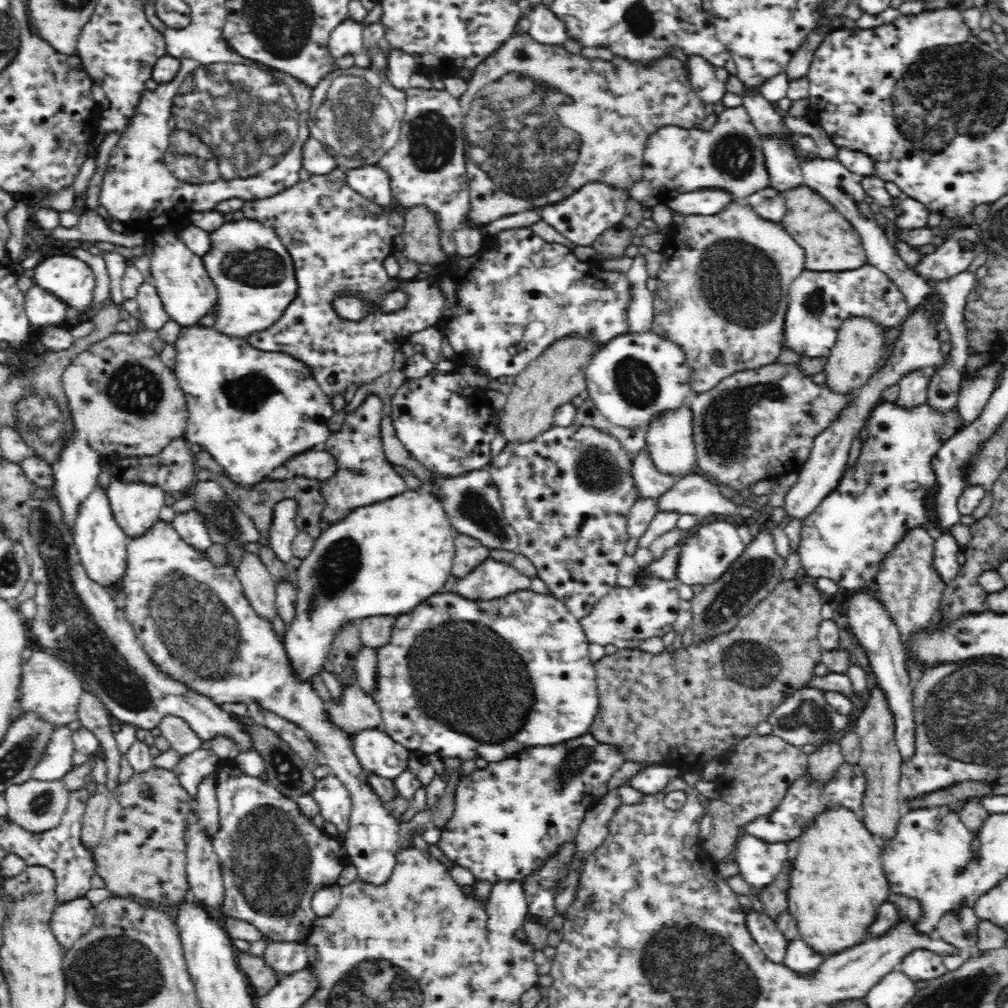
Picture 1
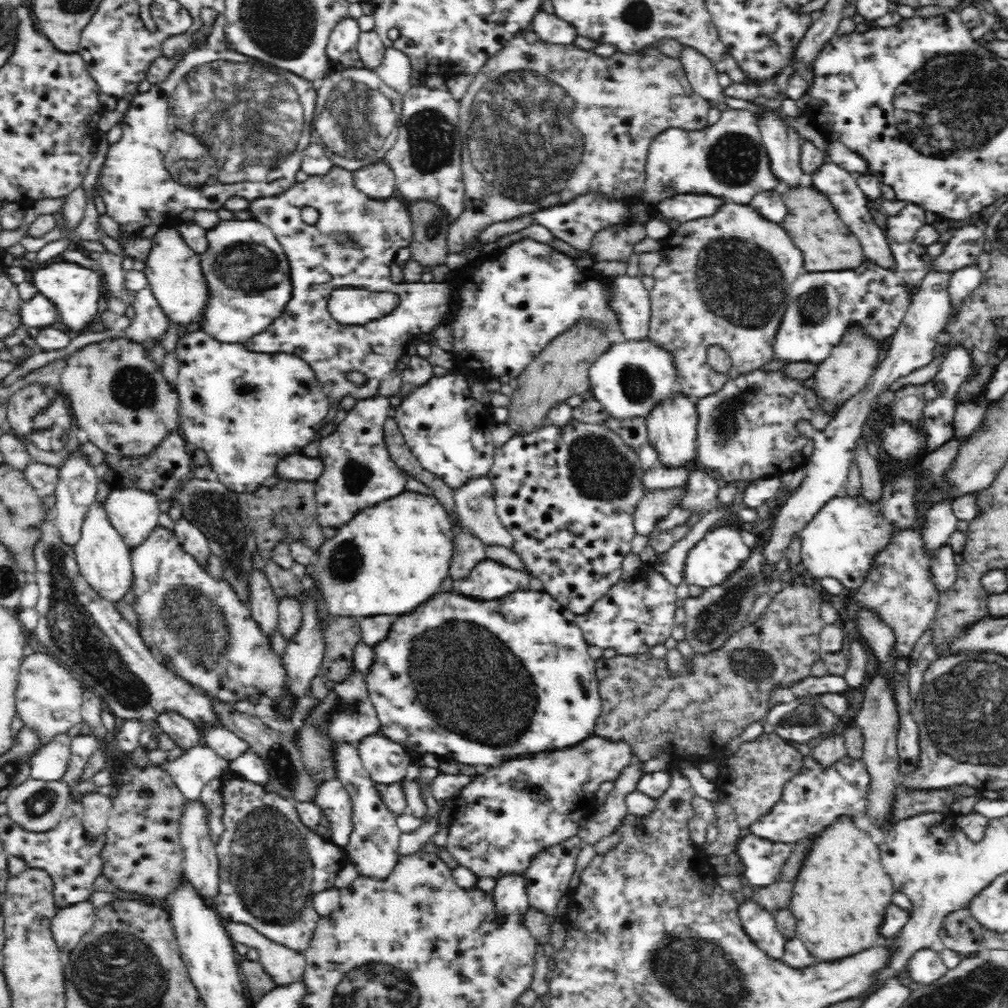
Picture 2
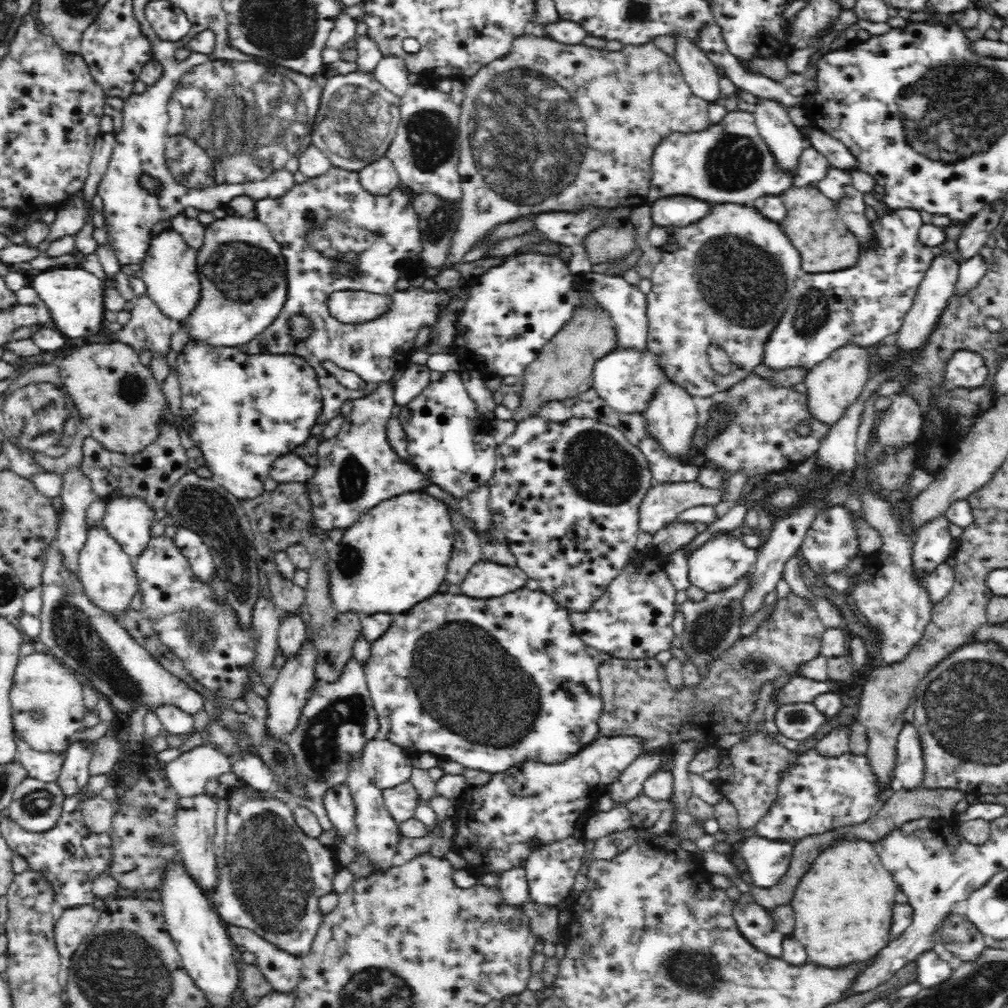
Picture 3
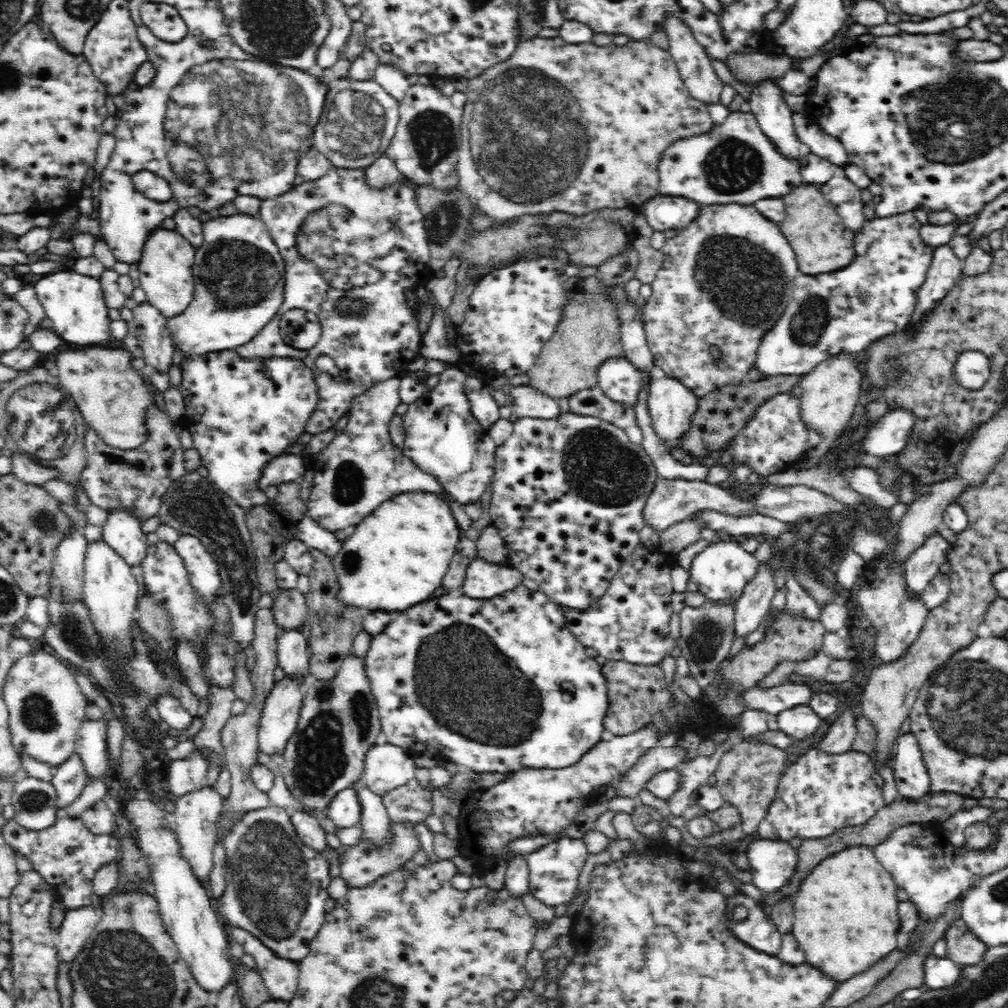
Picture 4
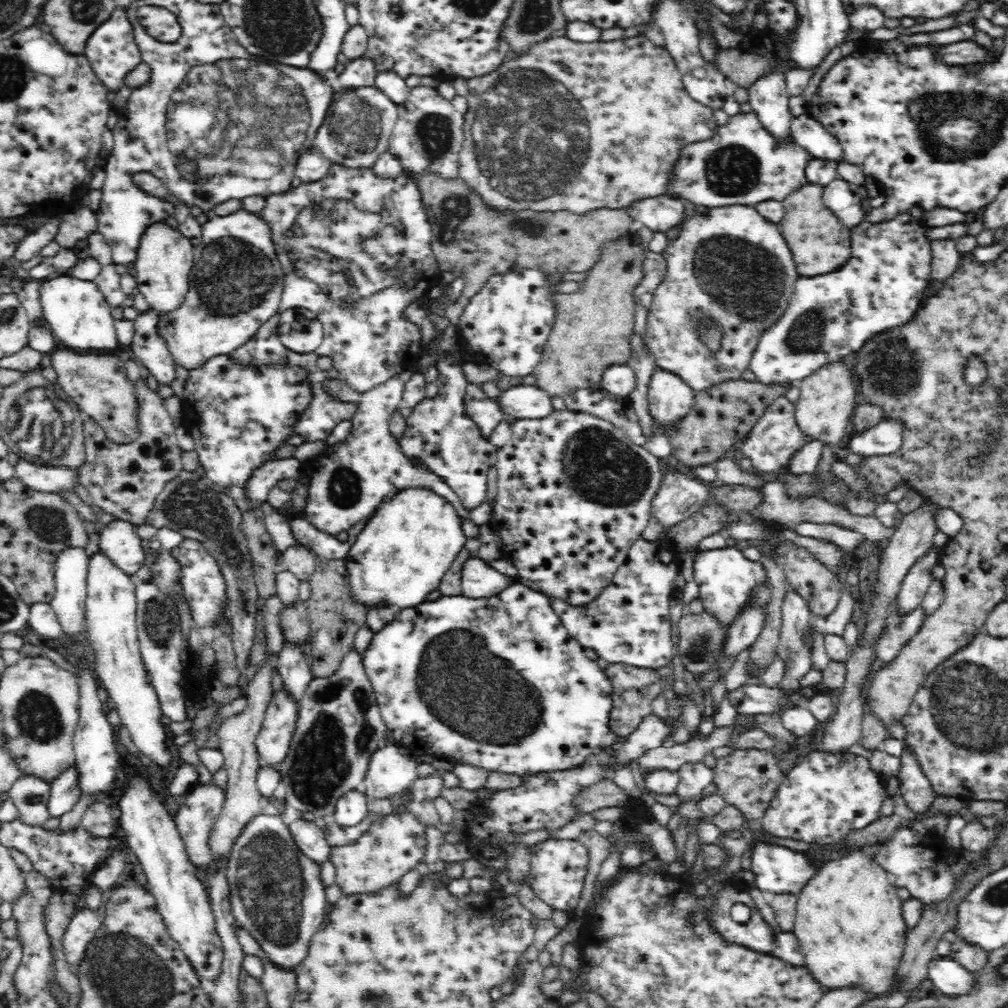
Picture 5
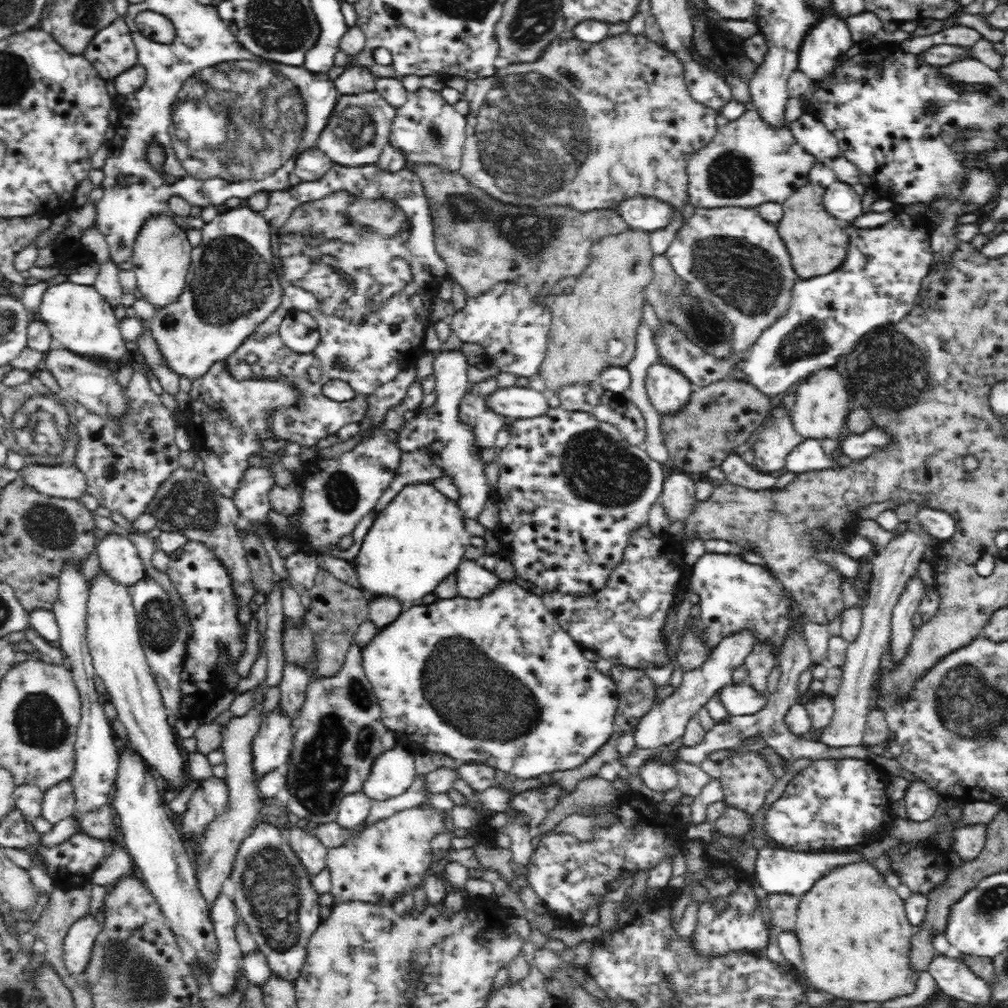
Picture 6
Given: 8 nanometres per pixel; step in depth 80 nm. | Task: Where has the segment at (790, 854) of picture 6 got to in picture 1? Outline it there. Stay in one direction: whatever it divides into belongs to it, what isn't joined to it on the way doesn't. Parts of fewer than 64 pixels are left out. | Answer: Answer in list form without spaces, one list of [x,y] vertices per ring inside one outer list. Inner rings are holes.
[[[742,833],[735,847],[739,874],[754,891],[770,886],[789,864],[784,842],[768,843]]]

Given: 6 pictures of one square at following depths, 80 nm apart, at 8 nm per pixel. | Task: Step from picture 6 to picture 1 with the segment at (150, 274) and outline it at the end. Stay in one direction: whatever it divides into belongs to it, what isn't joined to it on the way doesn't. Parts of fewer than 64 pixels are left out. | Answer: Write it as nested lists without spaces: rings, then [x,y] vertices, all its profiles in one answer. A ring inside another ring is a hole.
[[[155,233],[148,237],[152,249],[150,251],[151,268],[150,272],[152,277],[155,279],[154,284],[157,288],[157,292],[161,297],[164,309],[169,315],[169,318],[177,322],[180,327],[192,327],[198,325],[198,322],[210,314],[214,314],[215,308],[218,305],[219,293],[216,284],[210,279],[209,272],[205,268],[203,258],[190,252],[186,248],[185,244],[182,244],[180,240],[174,238],[174,234],[162,234]]]

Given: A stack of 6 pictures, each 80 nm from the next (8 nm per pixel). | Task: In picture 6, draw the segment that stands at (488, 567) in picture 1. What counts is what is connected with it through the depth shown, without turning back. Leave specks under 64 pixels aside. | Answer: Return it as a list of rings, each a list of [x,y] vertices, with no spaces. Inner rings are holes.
[[[462,560],[458,568],[458,596],[482,598],[493,593],[503,580],[474,560]]]

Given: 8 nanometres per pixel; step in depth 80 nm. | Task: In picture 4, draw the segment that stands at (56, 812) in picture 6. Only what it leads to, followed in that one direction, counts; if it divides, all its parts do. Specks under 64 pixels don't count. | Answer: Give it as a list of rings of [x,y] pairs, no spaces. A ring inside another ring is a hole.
[[[77,751],[70,754],[66,762],[57,766],[57,772],[51,784],[58,792],[59,809],[67,808],[72,804],[76,797],[82,794],[90,778],[84,760]]]

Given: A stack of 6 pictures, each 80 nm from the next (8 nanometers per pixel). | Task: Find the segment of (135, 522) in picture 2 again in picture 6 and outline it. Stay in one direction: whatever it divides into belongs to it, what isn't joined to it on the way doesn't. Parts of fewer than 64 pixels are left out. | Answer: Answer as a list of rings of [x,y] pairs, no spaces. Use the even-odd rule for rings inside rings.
[[[108,532],[102,540],[98,540],[95,550],[100,566],[114,579],[132,586],[146,576],[142,558],[128,536]]]

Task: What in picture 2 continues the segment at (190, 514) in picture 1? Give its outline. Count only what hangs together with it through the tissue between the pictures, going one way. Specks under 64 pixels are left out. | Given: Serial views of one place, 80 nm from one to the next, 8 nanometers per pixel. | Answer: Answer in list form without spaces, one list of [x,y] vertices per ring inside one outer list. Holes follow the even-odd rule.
[[[182,516],[176,520],[173,531],[178,541],[182,543],[184,550],[192,554],[202,565],[207,566],[212,553],[208,537],[202,533],[200,524],[192,518]]]

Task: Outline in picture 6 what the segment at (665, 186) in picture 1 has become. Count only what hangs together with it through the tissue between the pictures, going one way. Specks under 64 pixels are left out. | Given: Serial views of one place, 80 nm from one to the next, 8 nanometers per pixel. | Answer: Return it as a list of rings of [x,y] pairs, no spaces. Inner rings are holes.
[[[746,110],[736,120],[729,121],[724,126],[717,127],[714,138],[704,146],[691,151],[687,155],[685,175],[687,178],[687,193],[689,203],[694,207],[705,209],[722,208],[725,206],[758,206],[763,202],[784,202],[792,192],[796,192],[800,186],[808,184],[808,170],[818,160],[812,154],[808,154],[803,146],[800,146],[788,126],[780,130],[774,130],[764,122],[760,115],[753,110]]]

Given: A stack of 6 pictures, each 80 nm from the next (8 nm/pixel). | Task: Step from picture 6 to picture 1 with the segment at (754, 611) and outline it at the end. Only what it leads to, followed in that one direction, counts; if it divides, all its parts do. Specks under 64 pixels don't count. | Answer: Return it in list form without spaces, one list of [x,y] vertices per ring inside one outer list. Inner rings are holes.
[[[720,519],[708,524],[702,523],[694,532],[682,530],[679,541],[680,556],[676,564],[675,578],[680,584],[686,584],[686,586],[714,582],[727,569],[727,566],[730,566],[730,563],[744,552],[745,546],[738,535],[737,526]]]

